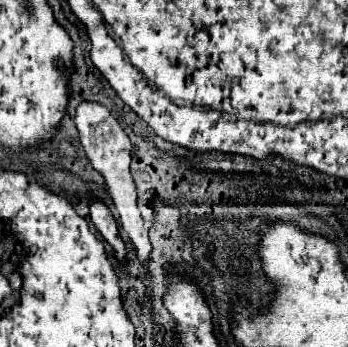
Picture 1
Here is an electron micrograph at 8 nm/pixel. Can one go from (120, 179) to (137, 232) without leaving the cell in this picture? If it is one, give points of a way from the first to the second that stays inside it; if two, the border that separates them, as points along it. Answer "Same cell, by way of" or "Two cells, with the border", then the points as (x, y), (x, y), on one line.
Same cell, by way of (126, 206)

